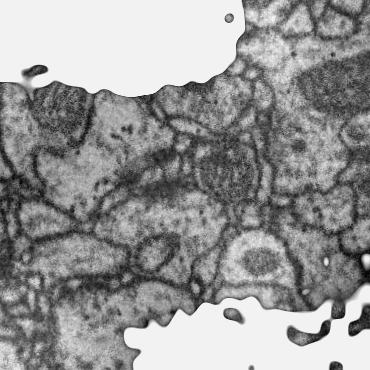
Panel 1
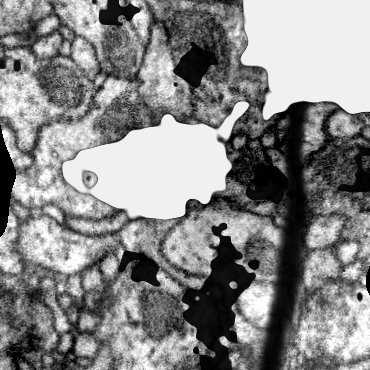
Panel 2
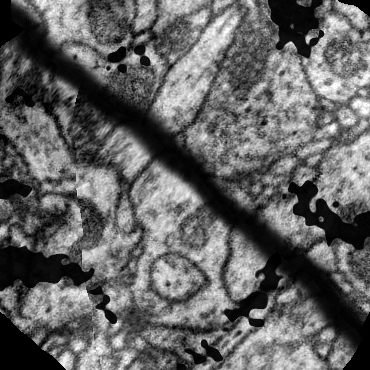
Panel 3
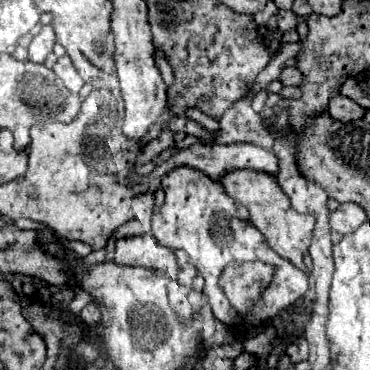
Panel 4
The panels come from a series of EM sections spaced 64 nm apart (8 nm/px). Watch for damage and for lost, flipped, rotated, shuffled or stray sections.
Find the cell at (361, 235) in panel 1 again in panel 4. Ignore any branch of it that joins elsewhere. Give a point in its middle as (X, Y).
(349, 216)

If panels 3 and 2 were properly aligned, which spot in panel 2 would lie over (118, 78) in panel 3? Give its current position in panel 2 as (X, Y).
(102, 120)

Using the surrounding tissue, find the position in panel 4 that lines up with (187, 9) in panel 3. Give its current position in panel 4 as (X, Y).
(87, 17)

